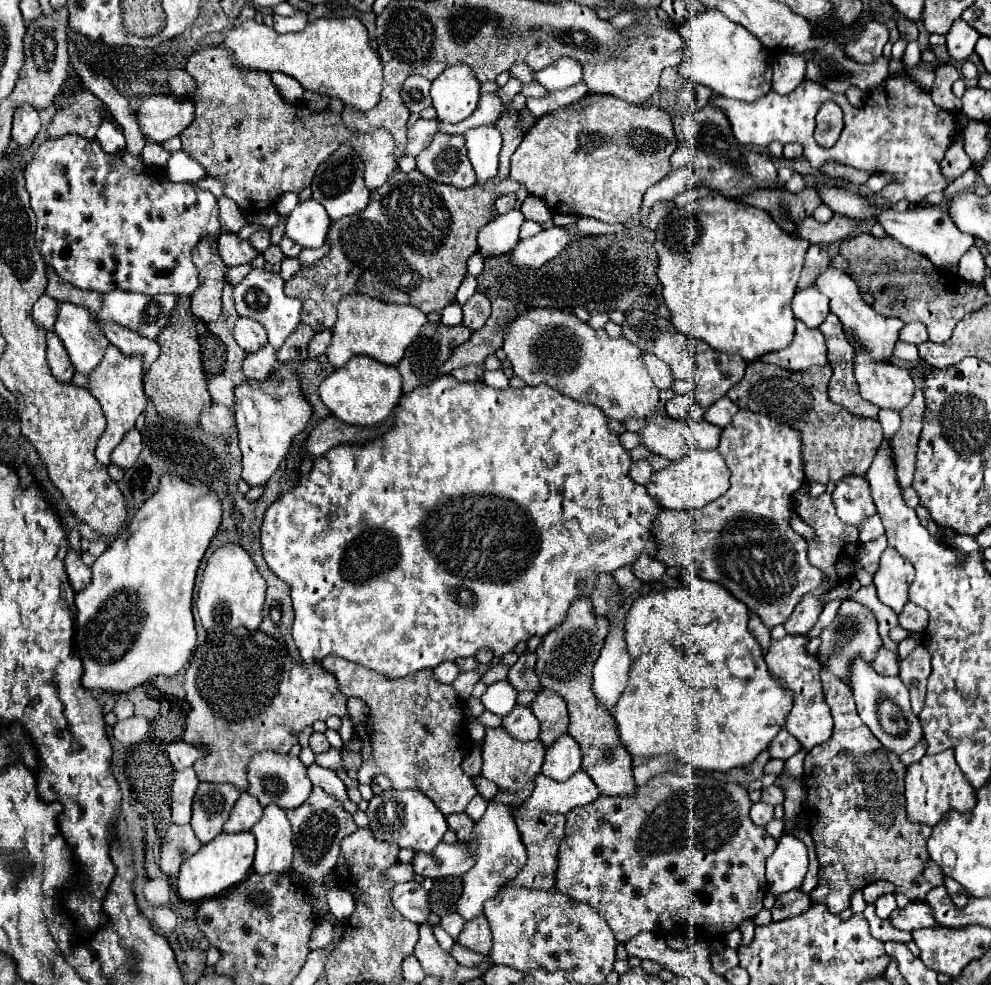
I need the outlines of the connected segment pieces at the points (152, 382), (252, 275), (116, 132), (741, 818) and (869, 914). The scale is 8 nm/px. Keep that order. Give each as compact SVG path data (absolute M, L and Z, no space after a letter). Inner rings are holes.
M178 299L168 325L160 331L156 341L160 343L162 353L152 363L148 375L144 377L144 393L146 397L152 399L160 415L172 417L178 423L184 423L188 427L198 425L200 411L208 407L212 399L206 389L206 375L202 371L202 359L200 359L200 343L196 337L190 303L186 299Z
M254 267L238 285L234 285L234 303L236 303L236 311L240 317L250 317L250 319L262 323L262 327L268 333L268 343L274 349L280 349L282 343L286 341L286 337L300 323L300 301L286 297L284 295L284 281L280 279L280 275L276 275L268 269ZM256 289L260 289L260 293L262 293L260 301L256 301Z
M104 121L96 133L96 141L100 143L100 147L106 151L106 153L118 153L122 151L122 131L110 123L110 121Z
M662 773L662 775L652 777L644 787L638 787L636 795L632 795L632 797L600 795L596 799L596 803L592 803L592 807L578 807L566 815L566 819L568 819L566 835L560 843L560 853L558 853L558 875L556 875L558 889L562 893L570 895L572 899L596 909L602 915L602 919L608 923L608 927L612 929L618 943L626 943L628 939L632 939L634 935L638 935L642 931L682 933L682 935L686 935L690 939L698 939L698 941L724 939L730 931L738 929L742 921L754 919L762 911L762 901L766 895L766 877L764 877L766 859L776 849L774 837L764 827L758 827L752 823L752 819L748 815L750 805L752 803L748 799L746 789L742 789L734 783L714 781L712 777L706 777L706 775L704 777L696 777L696 775L680 777L680 775L672 775L672 773Z
M868 905L866 911L864 911L864 917L868 919L870 923L870 933L880 939L880 941L912 941L910 933L908 931L900 931L896 927L892 927L890 921L886 919L878 919L878 915L874 913L874 905Z

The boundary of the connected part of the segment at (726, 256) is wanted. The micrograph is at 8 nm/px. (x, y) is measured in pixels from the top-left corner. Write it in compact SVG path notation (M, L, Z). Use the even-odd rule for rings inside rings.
M722 195L702 197L700 201L688 205L686 209L680 209L670 223L662 221L658 225L658 229L656 229L656 243L654 243L654 249L656 249L658 261L660 261L660 265L658 265L658 279L662 283L662 297L664 297L666 305L668 305L668 309L672 313L672 325L680 333L684 333L686 337L702 339L710 347L720 349L720 351L738 353L748 363L756 361L760 355L766 355L766 353L772 353L772 351L788 347L788 343L792 341L792 335L794 335L794 315L792 315L790 303L794 299L798 279L800 279L800 275L804 271L804 259L806 259L806 253L808 253L808 247L810 247L810 243L806 239L792 239L790 235L784 235L784 231L778 227L778 223L772 219L772 215L768 211L762 211L758 207L750 207L746 203L732 203L730 199L724 199Z

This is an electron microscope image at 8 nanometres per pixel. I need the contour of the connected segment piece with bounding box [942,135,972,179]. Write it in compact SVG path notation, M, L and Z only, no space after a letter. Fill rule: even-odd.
M958 135L958 139L954 141L954 145L946 151L946 157L944 157L944 163L942 163L942 171L944 171L946 177L956 179L956 177L960 177L970 165L972 165L972 161L970 161L970 157L964 153L964 137Z

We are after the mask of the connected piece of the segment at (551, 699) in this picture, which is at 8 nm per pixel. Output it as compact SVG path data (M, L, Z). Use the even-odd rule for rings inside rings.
M540 689L534 697L534 701L530 703L530 709L542 725L540 741L544 747L550 747L558 739L558 735L566 733L568 711L566 711L566 703L560 695L556 695L554 691L548 691L548 689Z

